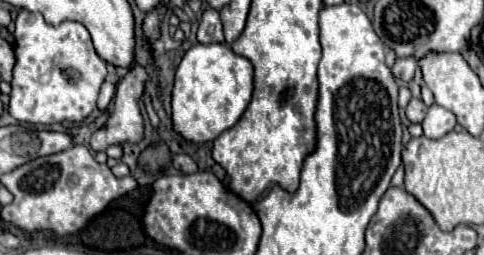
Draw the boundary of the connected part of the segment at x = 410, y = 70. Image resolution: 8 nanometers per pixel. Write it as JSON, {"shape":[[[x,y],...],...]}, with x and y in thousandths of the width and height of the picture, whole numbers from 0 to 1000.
{"shape":[[[845,220],[845,227],[820,227],[816,259],[812,259],[812,298],[816,306],[829,306],[833,322],[845,322],[853,306],[862,275],[862,243]]]}

